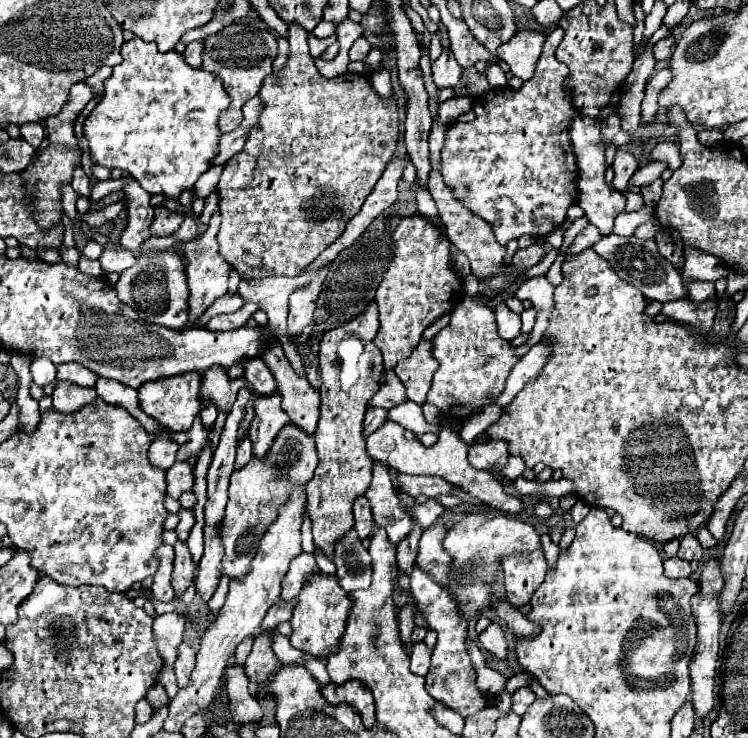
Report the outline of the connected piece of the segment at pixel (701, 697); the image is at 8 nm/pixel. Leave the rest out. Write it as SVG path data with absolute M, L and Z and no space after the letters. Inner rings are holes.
M708 561L702 569L700 579L700 593L692 597L692 613L698 627L698 643L690 661L690 681L692 681L692 695L690 701L696 711L696 719L704 719L714 709L714 677L716 677L716 659L718 659L718 633L720 633L720 609L718 609L718 593L724 587L722 575L720 575L720 563Z

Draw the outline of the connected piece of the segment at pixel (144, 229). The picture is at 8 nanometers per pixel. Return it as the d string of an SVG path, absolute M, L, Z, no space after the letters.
M130 179L124 191L128 195L128 227L122 231L120 245L134 251L150 237L154 207L150 205L150 193L144 191L136 179Z

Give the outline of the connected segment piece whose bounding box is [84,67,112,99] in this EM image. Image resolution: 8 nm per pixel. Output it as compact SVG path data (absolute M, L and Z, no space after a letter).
M100 67L94 75L86 77L84 83L92 89L92 99L100 99L102 93L104 93L104 81L110 77L112 73L112 67Z

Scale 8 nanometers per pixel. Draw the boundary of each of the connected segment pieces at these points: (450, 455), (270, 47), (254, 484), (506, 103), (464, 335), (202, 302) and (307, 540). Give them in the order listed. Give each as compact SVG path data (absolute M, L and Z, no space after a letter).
M386 421L378 431L374 431L368 439L366 439L366 449L368 449L368 455L376 461L382 461L384 465L392 467L394 471L398 473L408 473L408 475L436 475L436 477L442 477L446 479L450 485L456 485L460 487L462 491L470 493L472 497L476 497L478 501L482 501L484 505L496 509L496 511L502 511L502 513L510 513L510 515L520 515L524 511L524 505L518 497L514 495L508 495L504 493L504 487L500 485L500 481L496 481L496 475L490 473L490 471L478 471L474 469L466 455L468 455L468 443L464 443L460 439L458 433L454 433L450 427L444 427L440 431L440 439L436 445L432 447L424 447L420 443L420 439L400 427L398 423L392 423L392 421Z
M232 23L204 39L204 53L202 53L200 67L208 73L216 73L216 77L220 77L226 93L232 99L230 107L224 113L220 113L220 121L218 121L220 133L230 133L240 125L242 105L260 91L262 79L272 73L272 61L276 57L276 51L278 51L278 45L276 45L274 33L250 29L238 23Z
M288 423L280 435L276 437L268 457L252 459L244 469L234 471L228 489L228 507L224 523L220 525L220 539L224 543L224 559L222 559L222 575L230 579L242 579L256 555L258 543L266 531L266 527L276 519L280 505L288 499L288 493L294 485L306 485L314 477L314 469L318 465L314 437L306 435L302 429Z
M554 29L546 37L542 55L536 65L536 73L530 81L522 85L520 91L502 87L490 89L488 93L476 97L472 101L472 111L476 113L476 119L472 123L450 123L448 139L444 143L444 149L440 151L440 173L444 177L444 183L452 189L460 203L468 205L472 213L492 225L496 241L500 245L506 245L508 241L518 239L522 235L546 237L558 225L564 223L568 207L574 205L578 197L578 167L568 137L570 119L572 115L576 115L576 109L572 105L570 93L566 93L564 89L568 67L554 57L562 37L562 29Z
M480 295L466 297L454 309L450 325L440 329L432 341L434 359L440 363L440 367L434 373L426 401L442 411L448 409L448 415L456 419L464 419L472 411L494 403L504 389L510 369L520 361L520 357L514 355L516 349L508 341L502 341L500 345L494 311L480 299Z
M214 211L208 229L194 237L192 241L188 241L184 245L184 257L188 261L186 265L186 279L188 279L188 327L196 323L196 319L224 293L228 293L228 275L232 271L232 267L228 267L228 261L224 261L224 257L220 257L218 253L218 241L216 241L216 233L220 229L220 213Z
M306 515L304 523L302 523L302 551L304 553L314 553L314 543L312 536L312 523Z

